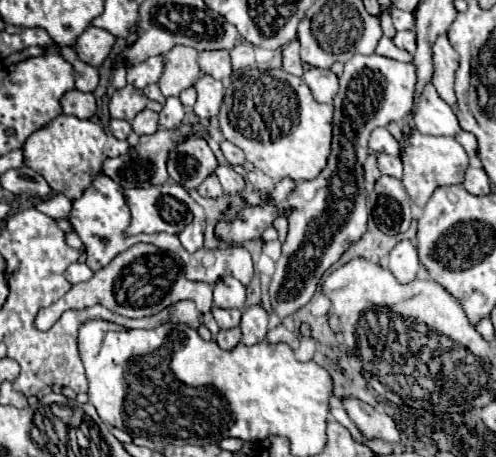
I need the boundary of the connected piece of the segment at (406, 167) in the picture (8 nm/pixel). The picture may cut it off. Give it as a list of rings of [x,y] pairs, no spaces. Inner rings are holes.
[[[415,130],[409,138],[407,150],[401,154],[401,160],[403,160],[403,184],[405,184],[411,200],[419,208],[423,208],[427,204],[427,200],[431,198],[435,188],[451,186],[451,184],[463,184],[463,174],[469,166],[469,156],[455,138],[423,136]]]

